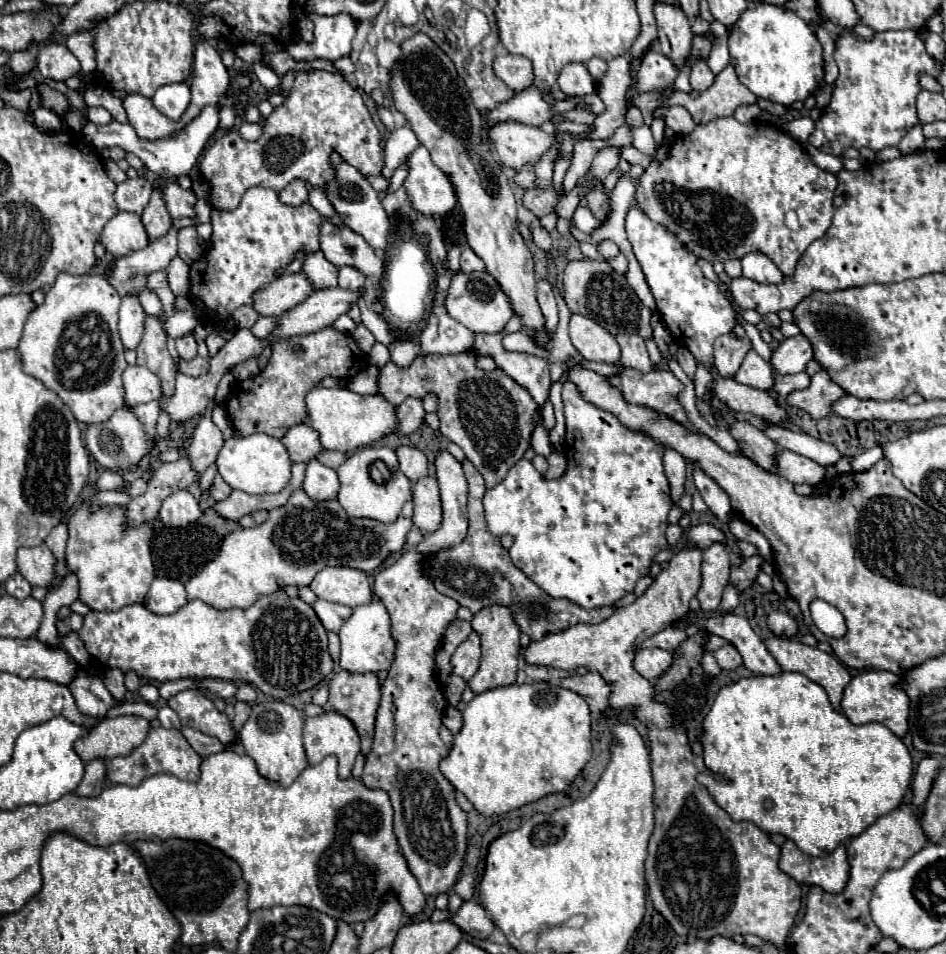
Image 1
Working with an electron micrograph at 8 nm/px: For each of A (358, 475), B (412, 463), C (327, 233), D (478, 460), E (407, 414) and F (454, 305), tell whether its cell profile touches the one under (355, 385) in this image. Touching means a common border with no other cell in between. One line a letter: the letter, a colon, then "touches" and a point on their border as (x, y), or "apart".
A: apart
B: apart
C: apart
D: touches (376, 381)
E: apart
F: apart

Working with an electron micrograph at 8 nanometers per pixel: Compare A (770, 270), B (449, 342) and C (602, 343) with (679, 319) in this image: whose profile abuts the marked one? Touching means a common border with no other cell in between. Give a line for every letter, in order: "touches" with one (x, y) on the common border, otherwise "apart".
A: apart
B: apart
C: apart

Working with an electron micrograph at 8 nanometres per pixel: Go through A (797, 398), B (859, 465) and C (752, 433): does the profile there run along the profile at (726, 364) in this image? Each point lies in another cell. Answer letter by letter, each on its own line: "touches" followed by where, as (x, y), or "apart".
A: apart
B: apart
C: apart

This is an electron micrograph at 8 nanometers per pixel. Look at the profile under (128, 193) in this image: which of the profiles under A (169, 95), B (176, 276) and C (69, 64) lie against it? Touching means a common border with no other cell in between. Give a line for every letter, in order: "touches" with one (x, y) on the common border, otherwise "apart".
A: apart
B: apart
C: apart

